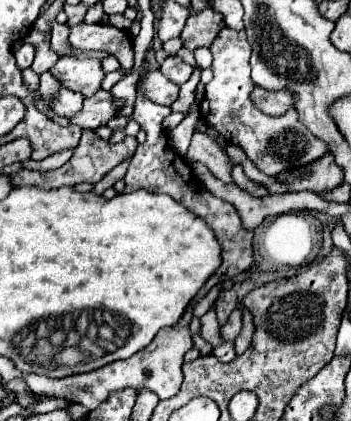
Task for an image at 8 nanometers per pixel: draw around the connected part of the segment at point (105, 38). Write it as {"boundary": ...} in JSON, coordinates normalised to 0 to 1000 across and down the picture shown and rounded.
{"boundary":[[[228,55],[199,64],[194,107],[228,121],[296,121],[325,131],[348,164],[365,169],[382,154],[382,116],[376,116],[376,88],[353,74],[336,74],[308,59],[251,59]]]}

